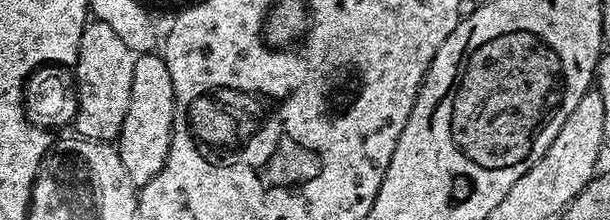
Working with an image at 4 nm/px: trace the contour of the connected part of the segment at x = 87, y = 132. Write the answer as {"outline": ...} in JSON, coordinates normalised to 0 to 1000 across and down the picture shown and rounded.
{"outline":[[[151,91],[134,145],[134,182],[128,200],[128,255],[121,332],[125,341],[125,532],[123,605],[133,627],[146,627],[149,645],[175,645],[195,632],[200,545],[207,545],[207,491],[213,491],[213,382],[220,382],[220,291],[225,250],[218,245],[180,109]]]}

